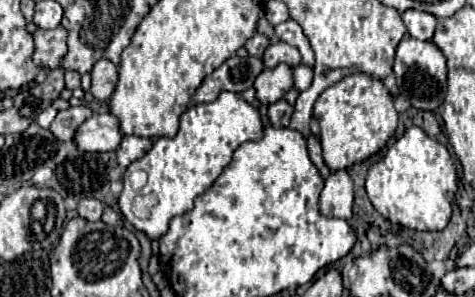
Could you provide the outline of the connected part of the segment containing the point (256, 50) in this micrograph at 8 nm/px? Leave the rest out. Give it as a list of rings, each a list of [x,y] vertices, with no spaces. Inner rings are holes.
[[[255,34],[255,36],[251,36],[251,38],[247,40],[247,44],[245,44],[247,52],[249,52],[251,56],[257,56],[257,58],[265,52],[265,46],[269,46],[269,38],[263,36],[263,34]]]

